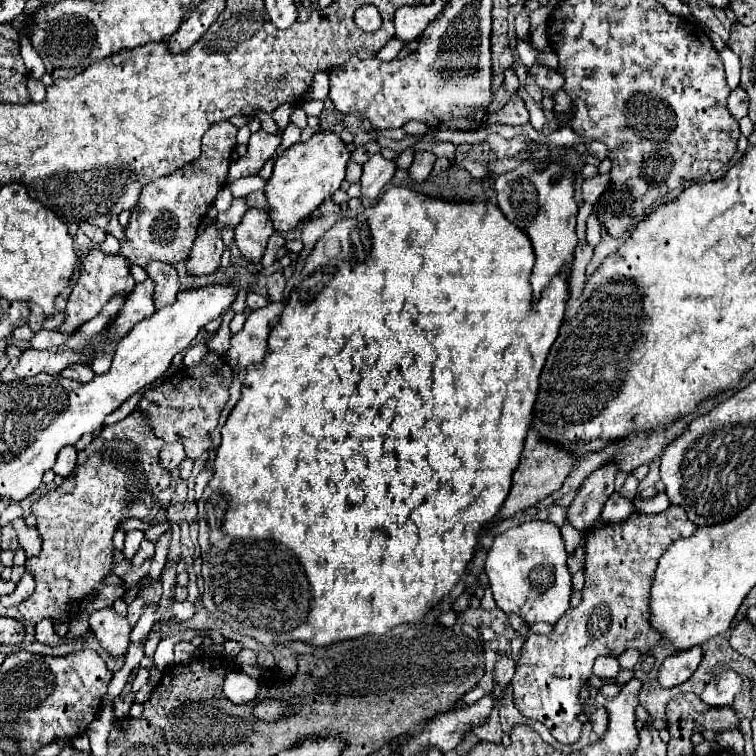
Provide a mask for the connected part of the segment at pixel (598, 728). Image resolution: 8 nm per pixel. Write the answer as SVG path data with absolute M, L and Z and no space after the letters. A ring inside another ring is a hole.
M598 708L590 718L590 722L593 722L592 728L599 737L602 737L608 728L608 715L604 713L606 713L604 708Z

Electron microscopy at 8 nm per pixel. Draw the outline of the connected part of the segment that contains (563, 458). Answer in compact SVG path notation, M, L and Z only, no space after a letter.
M530 430L526 436L526 442L524 442L524 454L522 454L520 466L516 468L516 472L512 476L512 490L510 490L506 502L502 504L498 518L500 520L510 518L518 510L526 510L528 506L536 504L544 496L558 490L564 484L564 480L568 478L568 474L572 472L572 468L576 466L576 462L578 462L578 458L574 454L564 454L564 450L560 450L560 446L548 446L548 442L540 442L540 438L536 438L536 434L532 434L532 430Z

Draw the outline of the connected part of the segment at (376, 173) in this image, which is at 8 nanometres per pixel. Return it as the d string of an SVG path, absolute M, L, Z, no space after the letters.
M374 154L366 164L364 164L364 174L362 174L362 196L376 200L380 190L390 182L394 176L394 162L386 160L382 154Z

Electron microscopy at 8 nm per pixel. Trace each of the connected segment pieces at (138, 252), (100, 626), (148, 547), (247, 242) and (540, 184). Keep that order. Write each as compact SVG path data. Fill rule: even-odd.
M230 122L214 124L202 138L202 154L196 162L182 166L174 174L148 182L142 188L140 200L124 230L126 238L120 242L120 252L130 264L148 266L148 262L154 260L178 264L188 258L198 236L198 220L206 218L216 194L226 186L230 158L236 148L236 134L238 128Z
M102 608L90 614L90 628L102 648L112 656L120 658L130 646L130 624L126 618L118 616L112 608Z
M144 538L144 542L140 544L140 550L134 554L134 558L132 558L132 566L134 568L138 568L146 558L152 558L152 554L154 554L154 542L150 542L150 540L146 540Z
M250 208L244 214L242 222L236 226L234 234L236 234L234 238L236 238L240 252L248 260L258 262L264 254L264 248L266 248L270 234L274 234L274 226L272 226L272 218L270 218L268 210Z
M532 162L520 164L516 170L496 176L496 196L502 214L518 228L526 232L532 242L536 264L530 276L530 284L534 290L532 304L540 300L542 290L550 284L554 276L562 270L572 270L574 250L578 246L576 240L576 214L578 204L574 200L574 174L564 172L558 166L546 166L544 170L536 170Z

